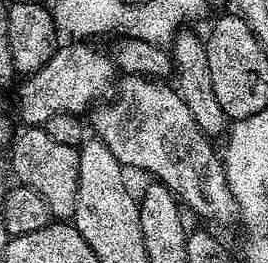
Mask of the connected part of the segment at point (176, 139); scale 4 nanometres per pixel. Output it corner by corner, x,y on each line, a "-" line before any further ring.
126,75
123,80
116,91
118,103
103,102
89,116
89,126
97,139
112,149
112,157
123,168
147,171
174,192
183,208
191,207
200,218
214,223
237,220
240,208
228,189
223,160
210,148
211,140
196,125
177,90
144,75

